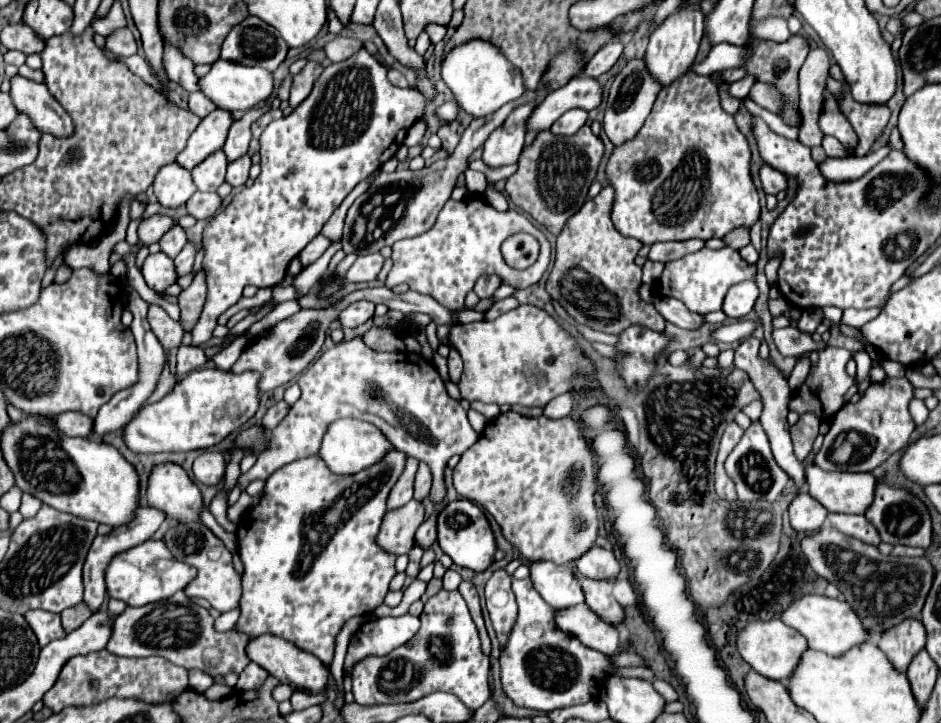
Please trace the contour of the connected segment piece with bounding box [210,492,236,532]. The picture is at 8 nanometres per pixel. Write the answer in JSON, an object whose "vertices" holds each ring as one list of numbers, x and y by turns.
{"vertices":[[220,492,220,494,212,500,212,504,210,504,210,512,214,514,216,522,218,522,226,532,234,532,234,530,236,530,236,526,228,520,226,508,228,508,228,504,226,504,226,496,224,496,224,492]]}

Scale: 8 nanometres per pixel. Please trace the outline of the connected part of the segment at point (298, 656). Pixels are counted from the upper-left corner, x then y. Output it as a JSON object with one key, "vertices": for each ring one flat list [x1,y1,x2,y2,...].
{"vertices":[[256,636,256,640,250,640,248,644,248,656,252,662,262,666,270,676,278,678,282,684,292,686,294,690,308,690,308,692,320,692,326,688,328,682,328,668,322,660,312,656,310,652,304,652,296,648,296,644,288,644,286,640,280,640,278,636]]}

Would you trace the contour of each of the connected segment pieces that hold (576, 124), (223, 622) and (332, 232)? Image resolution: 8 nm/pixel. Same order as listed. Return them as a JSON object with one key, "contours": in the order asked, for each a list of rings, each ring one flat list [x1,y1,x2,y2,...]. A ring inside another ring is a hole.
{"contours":[[[570,110,566,114,562,114,554,124,552,124,552,132,554,134,564,134,564,136,572,136,574,132,578,132,588,120,588,112,586,110]],[[234,608,232,612,226,612,226,614,222,614,218,620,216,620,216,630,220,630,220,632,226,632,226,630,230,630,230,628,234,628,234,624,236,624,236,620,240,618,240,610,238,608]],[[362,180,362,182,344,198,344,202,334,210,334,214,330,216,330,220,324,224,321,234,328,236,330,240,338,240,338,238,342,236,342,226,344,226,344,218,346,218,348,208,352,206,352,202,354,202,360,194,364,194,364,192,368,190,368,186,370,186,370,180]]]}

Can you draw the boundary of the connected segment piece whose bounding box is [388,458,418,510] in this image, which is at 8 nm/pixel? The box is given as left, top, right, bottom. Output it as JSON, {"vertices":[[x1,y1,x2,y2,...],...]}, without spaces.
{"vertices":[[408,458,400,480,396,482,396,486,392,488,392,492,388,496,388,510,396,510,396,508,400,508,412,500,412,484,414,484,416,470,418,470,418,460]]}

